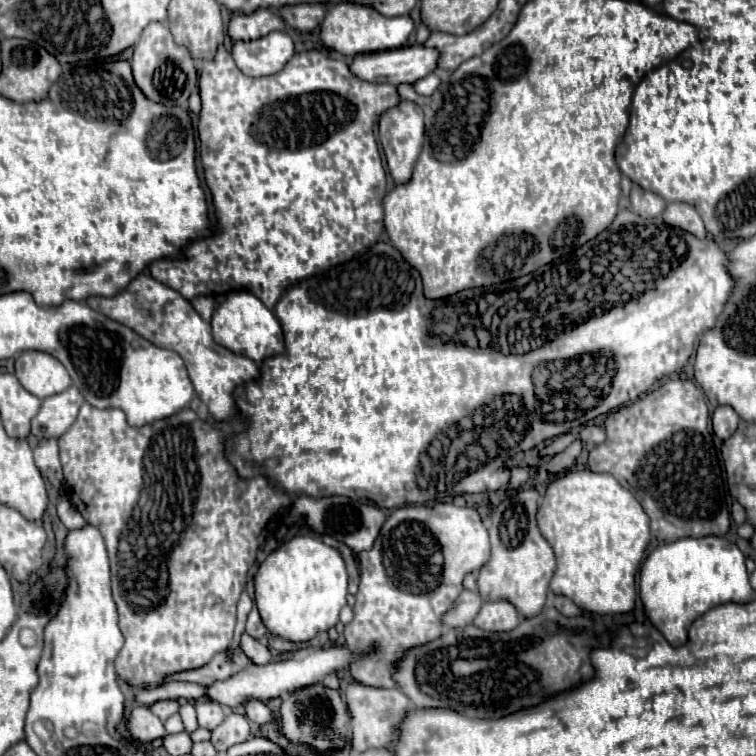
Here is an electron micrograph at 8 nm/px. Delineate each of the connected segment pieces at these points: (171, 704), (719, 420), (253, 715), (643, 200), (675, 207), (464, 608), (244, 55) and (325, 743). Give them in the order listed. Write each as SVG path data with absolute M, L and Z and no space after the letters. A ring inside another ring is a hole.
M158 700L158 702L152 706L152 712L164 722L164 720L168 720L172 714L178 712L178 702L176 702L176 700Z
M718 406L714 410L712 416L712 426L714 426L714 434L722 440L730 438L730 434L734 434L734 430L738 428L740 416L730 408L730 406Z
M248 700L246 702L246 718L252 720L254 724L262 726L262 724L272 722L274 714L272 714L272 710L262 700Z
M638 184L632 186L630 202L632 202L632 210L636 214L640 214L642 218L654 218L654 216L658 216L658 214L662 214L662 210L666 206L666 200L662 196L654 194L654 192L646 192Z
M670 202L662 214L664 222L676 228L682 228L690 234L694 234L696 238L706 238L706 230L704 230L704 222L700 218L700 214L696 212L694 206L684 204L684 202Z
M464 590L456 598L454 606L446 614L442 614L442 626L454 628L454 626L468 626L468 624L472 624L472 620L476 618L480 606L482 606L480 594Z
M274 30L258 40L236 42L232 56L236 66L246 76L270 76L280 72L284 64L294 56L294 42L286 32Z
M322 684L304 688L302 692L296 692L296 694L290 694L290 696L282 698L282 730L284 730L284 734L292 742L310 744L316 752L326 752L326 750L332 750L332 748L342 748L344 742L350 742L350 732L346 730L348 722L350 722L350 716L348 716L348 710L346 710L346 704L344 704L342 696L340 696L340 692L338 690L328 690Z

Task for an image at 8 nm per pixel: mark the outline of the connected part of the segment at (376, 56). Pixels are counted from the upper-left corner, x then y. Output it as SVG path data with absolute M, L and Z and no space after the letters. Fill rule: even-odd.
M404 46L398 50L384 50L384 52L374 52L374 54L358 54L354 56L350 70L368 82L384 82L384 84L414 84L416 80L432 74L438 70L438 60L440 52L436 48L426 48L426 46Z

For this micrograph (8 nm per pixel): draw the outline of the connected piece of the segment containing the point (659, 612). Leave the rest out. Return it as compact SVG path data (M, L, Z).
M704 536L704 538L680 538L676 542L658 546L642 564L640 598L642 598L648 620L664 634L670 646L678 648L688 642L688 628L696 618L700 618L714 606L720 606L726 602L750 602L754 598L754 590L748 582L744 556L738 550L738 546L728 542L722 536Z

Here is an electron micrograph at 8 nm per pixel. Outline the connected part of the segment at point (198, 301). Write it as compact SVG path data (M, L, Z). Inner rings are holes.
M198 296L192 300L192 306L206 322L210 322L212 312L214 312L214 298L212 296Z

